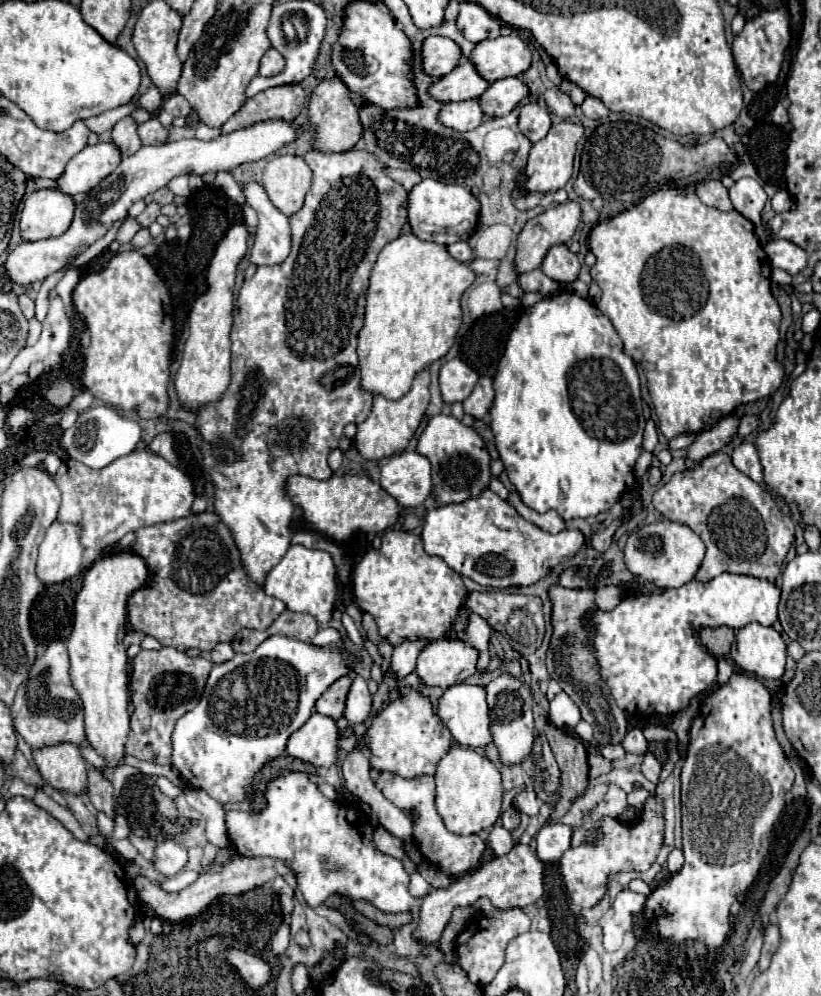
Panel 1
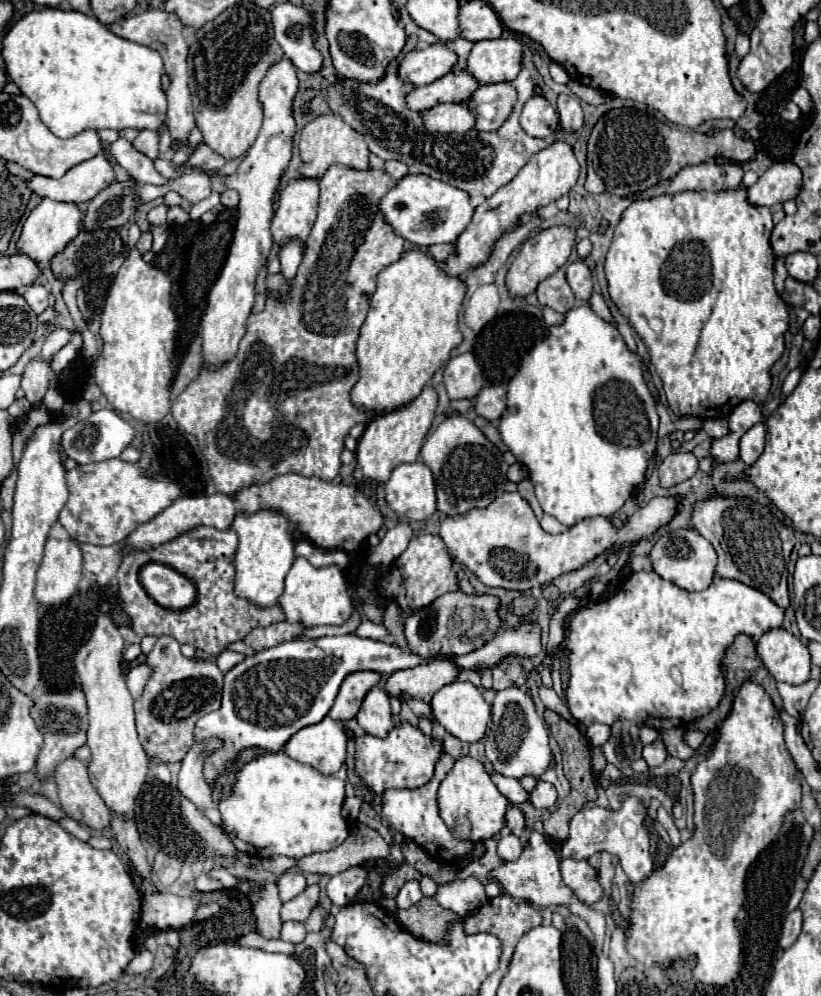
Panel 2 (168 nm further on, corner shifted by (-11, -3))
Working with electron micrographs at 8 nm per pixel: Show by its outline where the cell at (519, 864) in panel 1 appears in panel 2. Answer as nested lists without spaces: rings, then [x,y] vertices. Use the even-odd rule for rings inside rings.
[[[532,833],[528,839],[528,845],[524,847],[520,859],[516,863],[500,863],[498,867],[494,867],[490,871],[490,879],[496,881],[506,895],[514,897],[514,899],[522,899],[522,901],[530,901],[530,905],[538,905],[538,907],[552,907],[552,905],[566,905],[570,909],[572,915],[584,919],[588,923],[588,927],[592,929],[598,947],[602,947],[604,943],[604,935],[606,935],[606,921],[604,915],[590,909],[584,901],[580,901],[570,887],[564,885],[562,875],[560,875],[560,863],[556,853],[552,851],[552,847],[548,845],[546,837],[540,833]]]

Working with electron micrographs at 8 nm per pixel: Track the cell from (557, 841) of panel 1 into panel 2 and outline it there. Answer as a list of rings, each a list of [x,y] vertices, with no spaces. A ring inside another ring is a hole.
[[[634,797],[626,799],[620,811],[606,811],[602,807],[588,807],[584,811],[578,811],[570,821],[570,835],[562,843],[560,855],[570,859],[588,859],[596,851],[610,851],[618,855],[622,869],[630,877],[630,881],[640,883],[654,869],[652,859],[648,855],[648,847],[650,847],[648,833],[642,827],[644,817],[646,817],[646,809]]]

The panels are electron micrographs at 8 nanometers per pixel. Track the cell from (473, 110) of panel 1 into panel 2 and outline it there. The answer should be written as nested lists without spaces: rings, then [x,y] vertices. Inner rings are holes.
[[[440,103],[424,111],[424,125],[432,133],[466,133],[476,125],[476,115],[466,103]]]

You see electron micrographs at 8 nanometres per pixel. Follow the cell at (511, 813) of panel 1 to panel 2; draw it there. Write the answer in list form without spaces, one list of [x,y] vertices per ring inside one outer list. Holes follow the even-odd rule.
[[[510,807],[508,809],[508,813],[506,813],[506,825],[510,827],[510,831],[514,833],[514,835],[522,835],[522,831],[524,831],[524,827],[526,827],[526,819],[524,819],[524,813],[518,809],[518,807]]]

